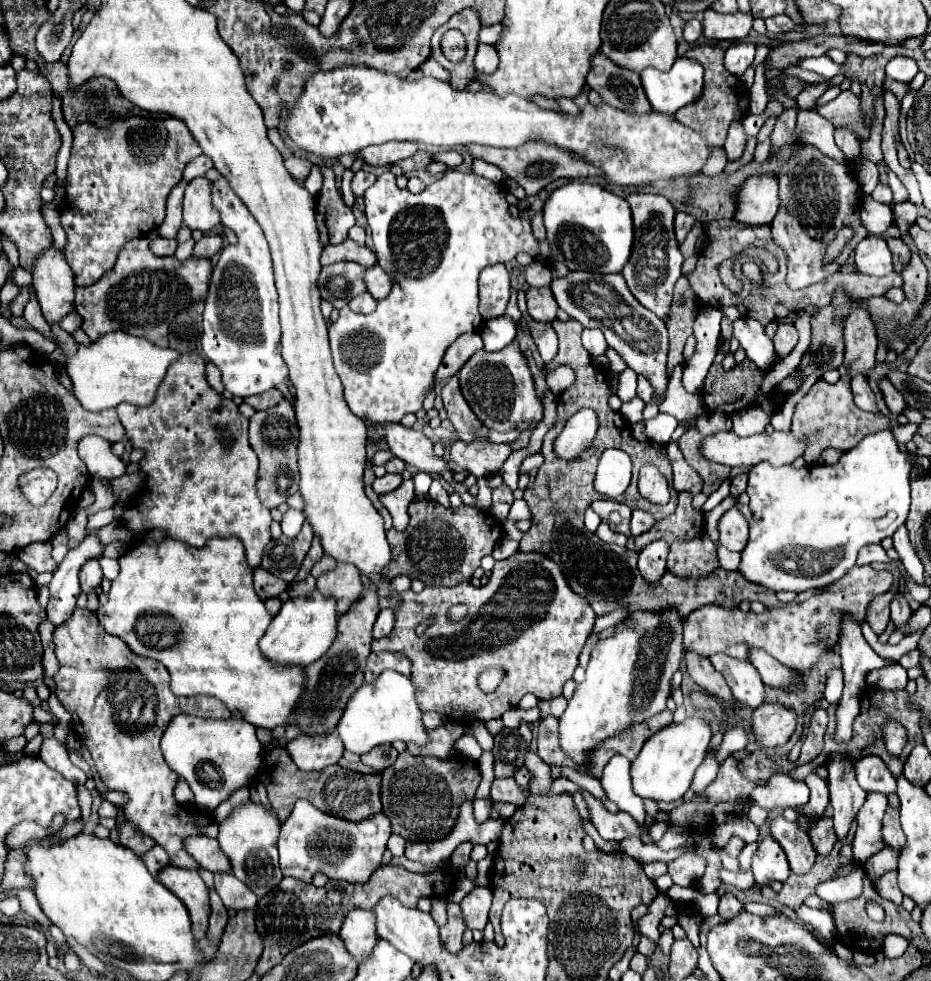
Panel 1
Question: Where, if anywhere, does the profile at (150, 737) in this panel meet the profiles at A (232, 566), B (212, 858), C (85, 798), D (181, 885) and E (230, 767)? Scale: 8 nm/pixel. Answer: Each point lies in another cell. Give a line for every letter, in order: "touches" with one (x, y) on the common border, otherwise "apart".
A: touches (163, 665)
B: touches (187, 850)
C: apart
D: touches (182, 867)
E: touches (167, 726)

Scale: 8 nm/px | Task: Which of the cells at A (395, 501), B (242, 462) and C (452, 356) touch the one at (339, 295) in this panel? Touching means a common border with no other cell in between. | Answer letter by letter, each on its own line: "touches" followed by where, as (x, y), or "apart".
A: apart
B: apart
C: apart

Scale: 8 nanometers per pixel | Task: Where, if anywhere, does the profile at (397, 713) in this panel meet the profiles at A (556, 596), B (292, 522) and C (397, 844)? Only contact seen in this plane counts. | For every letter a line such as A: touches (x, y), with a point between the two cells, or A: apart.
A: touches (416, 695)
B: apart
C: apart

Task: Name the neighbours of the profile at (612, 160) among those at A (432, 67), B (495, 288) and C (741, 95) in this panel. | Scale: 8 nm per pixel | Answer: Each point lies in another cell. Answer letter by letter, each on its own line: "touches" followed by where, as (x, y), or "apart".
A: touches (436, 79)
B: apart
C: touches (694, 130)

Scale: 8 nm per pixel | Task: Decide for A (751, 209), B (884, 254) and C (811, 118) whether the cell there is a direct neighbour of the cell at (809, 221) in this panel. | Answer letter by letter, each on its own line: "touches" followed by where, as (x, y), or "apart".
A: touches (778, 198)
B: touches (859, 242)
C: touches (822, 151)

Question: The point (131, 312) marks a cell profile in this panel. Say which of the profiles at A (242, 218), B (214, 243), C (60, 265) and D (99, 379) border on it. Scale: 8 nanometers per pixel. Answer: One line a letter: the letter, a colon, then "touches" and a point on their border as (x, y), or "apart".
A: touches (208, 285)
B: touches (201, 256)
C: touches (74, 297)
D: touches (132, 335)

